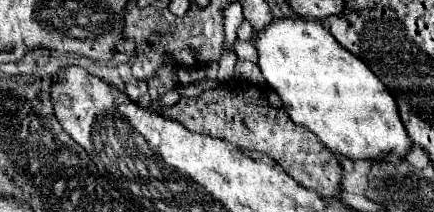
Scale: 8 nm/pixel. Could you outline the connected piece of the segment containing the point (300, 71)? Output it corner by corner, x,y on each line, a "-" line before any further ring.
274,19
264,31
258,31
258,39
254,41
258,49
258,67
268,81
268,85
280,95
284,109
290,113
296,125
308,127
320,143
336,155
350,159
382,159
394,153
398,159
404,159
412,141
400,121
400,113
394,97
384,87
384,83
348,49
342,49
332,33
320,23
312,19

